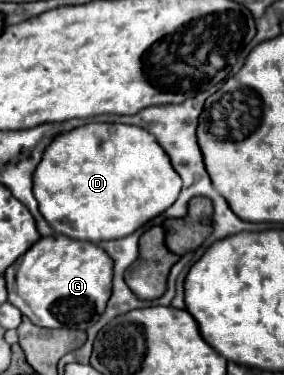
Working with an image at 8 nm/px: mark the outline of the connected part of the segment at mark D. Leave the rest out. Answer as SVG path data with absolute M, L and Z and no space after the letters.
M88 123L68 133L58 135L44 151L40 165L34 171L34 195L40 213L62 233L80 241L108 241L132 235L136 229L158 217L180 195L182 179L174 171L166 151L156 143L156 137L142 127L122 123Z

